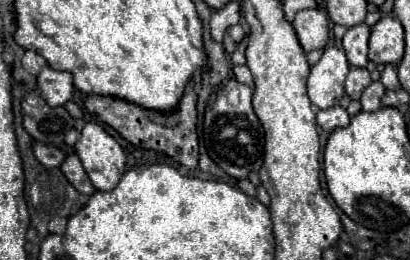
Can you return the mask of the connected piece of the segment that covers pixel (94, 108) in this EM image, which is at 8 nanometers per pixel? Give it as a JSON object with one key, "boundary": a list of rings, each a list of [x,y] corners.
{"boundary":[[[193,84],[187,86],[185,96],[181,98],[181,104],[175,114],[161,114],[153,110],[145,110],[141,106],[129,104],[119,98],[111,96],[87,96],[85,108],[89,114],[97,116],[101,122],[117,130],[127,142],[147,148],[147,150],[157,150],[167,156],[171,156],[175,162],[181,166],[195,170],[199,162],[199,140],[197,140],[197,96],[193,92]]]}

